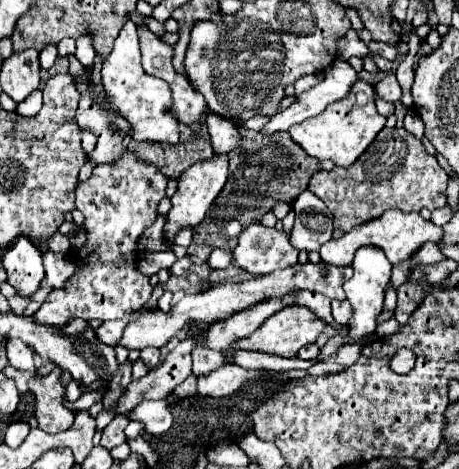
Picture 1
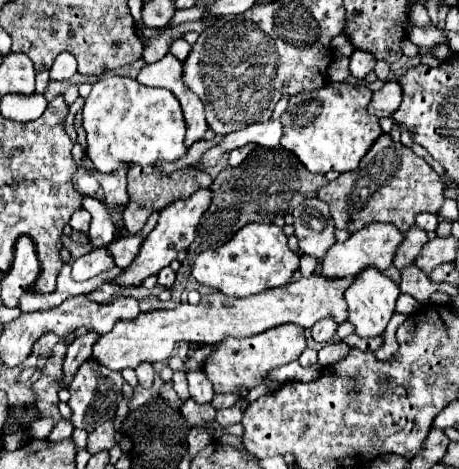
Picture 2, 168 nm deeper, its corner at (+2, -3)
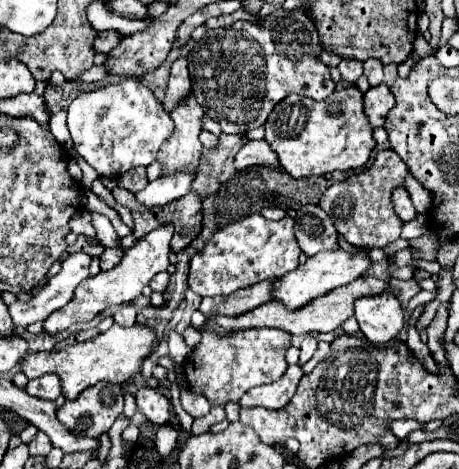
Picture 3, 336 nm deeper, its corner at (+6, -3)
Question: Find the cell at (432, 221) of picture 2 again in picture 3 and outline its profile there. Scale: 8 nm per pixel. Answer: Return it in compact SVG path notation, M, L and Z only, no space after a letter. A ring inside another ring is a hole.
M399 186L399 188L393 192L391 202L393 202L395 214L401 216L403 222L409 222L409 220L413 220L413 218L417 216L417 212L415 212L415 208L413 208L413 202L411 202L409 192L405 190L405 186Z

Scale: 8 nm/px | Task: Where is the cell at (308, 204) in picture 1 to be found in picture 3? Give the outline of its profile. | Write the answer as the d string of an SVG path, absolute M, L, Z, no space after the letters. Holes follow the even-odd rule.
M309 204L297 210L295 236L297 236L299 248L307 256L313 256L321 250L339 248L337 230L333 226L333 220L315 204Z

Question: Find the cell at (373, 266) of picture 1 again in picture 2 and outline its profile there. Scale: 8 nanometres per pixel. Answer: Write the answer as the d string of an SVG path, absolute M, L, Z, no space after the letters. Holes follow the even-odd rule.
M371 266L371 268L365 268L361 274L357 274L353 284L345 290L345 302L349 306L347 320L355 326L355 334L363 338L379 336L395 312L397 296L399 296L399 286L391 278L383 276L377 268Z

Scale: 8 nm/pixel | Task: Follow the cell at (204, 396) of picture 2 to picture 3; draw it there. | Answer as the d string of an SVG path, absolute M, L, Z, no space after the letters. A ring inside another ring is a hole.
M189 390L181 392L181 406L193 418L201 418L201 416L209 414L209 410L211 410L209 402L203 396L197 396L197 394L189 392Z

